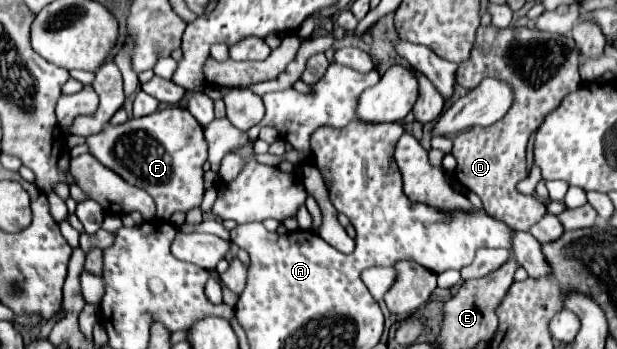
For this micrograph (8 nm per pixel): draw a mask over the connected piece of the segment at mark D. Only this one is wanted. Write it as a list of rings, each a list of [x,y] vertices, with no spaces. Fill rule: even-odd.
[[[493,24],[489,26],[479,26],[477,30],[477,40],[473,48],[495,48],[495,56],[491,56],[491,72],[495,72],[495,78],[507,80],[511,84],[514,91],[514,103],[509,109],[505,122],[501,122],[501,130],[499,130],[499,122],[491,124],[487,128],[483,126],[473,126],[467,128],[463,132],[459,132],[453,138],[453,156],[457,160],[457,168],[455,168],[455,178],[471,192],[475,192],[481,202],[483,208],[489,216],[503,220],[505,224],[509,224],[511,228],[517,230],[529,230],[533,224],[537,224],[545,214],[545,204],[539,198],[533,196],[523,196],[517,192],[517,182],[527,178],[529,170],[527,170],[527,160],[525,160],[525,152],[527,152],[527,142],[531,138],[531,134],[539,128],[539,124],[543,122],[543,116],[549,114],[551,110],[555,110],[559,106],[559,102],[569,94],[575,92],[581,86],[581,76],[579,76],[579,50],[575,48],[575,40],[571,40],[569,36],[561,36],[561,34],[551,34],[551,32],[541,32],[535,28],[515,28],[515,26],[507,26],[507,28],[497,28]]]

